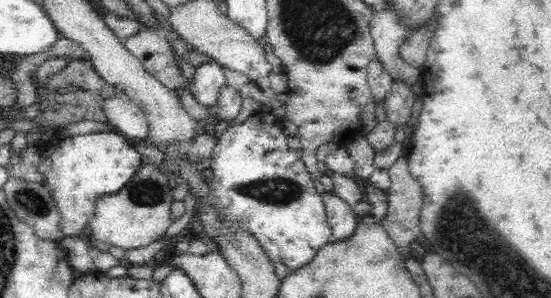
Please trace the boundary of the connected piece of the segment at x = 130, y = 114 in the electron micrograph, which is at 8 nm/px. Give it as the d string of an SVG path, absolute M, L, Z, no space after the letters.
M121 92L103 102L104 116L110 126L120 130L121 134L133 141L145 139L148 135L148 123L144 112L130 97Z

